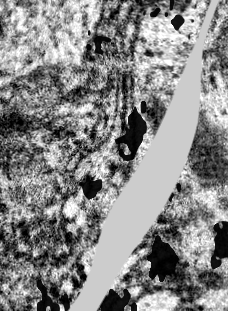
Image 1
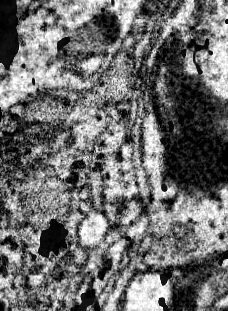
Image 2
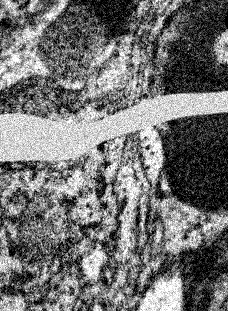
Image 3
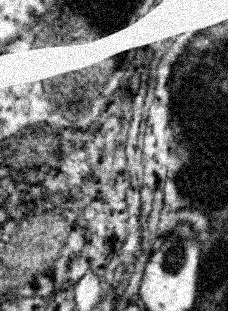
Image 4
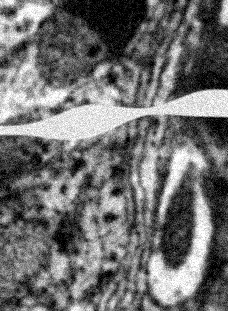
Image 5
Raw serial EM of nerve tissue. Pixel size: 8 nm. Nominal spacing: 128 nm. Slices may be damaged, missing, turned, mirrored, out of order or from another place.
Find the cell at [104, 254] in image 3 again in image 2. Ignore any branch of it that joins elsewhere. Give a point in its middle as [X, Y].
[93, 229]

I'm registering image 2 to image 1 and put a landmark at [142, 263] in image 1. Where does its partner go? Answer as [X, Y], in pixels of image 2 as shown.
[129, 257]

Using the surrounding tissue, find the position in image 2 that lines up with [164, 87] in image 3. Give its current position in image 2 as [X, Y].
[166, 100]

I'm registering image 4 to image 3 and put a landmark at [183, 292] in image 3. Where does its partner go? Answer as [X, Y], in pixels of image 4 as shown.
[185, 292]

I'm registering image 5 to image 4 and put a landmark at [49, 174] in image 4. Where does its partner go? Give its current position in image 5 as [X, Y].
[44, 166]

